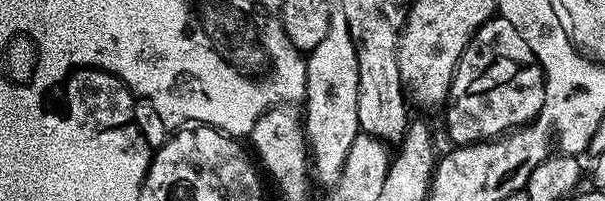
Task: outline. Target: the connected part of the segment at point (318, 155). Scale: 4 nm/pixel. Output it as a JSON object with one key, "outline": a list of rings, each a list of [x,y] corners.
{"outline":[[[324,33],[320,45],[316,45],[305,56],[306,61],[306,98],[304,104],[304,132],[308,144],[308,155],[312,160],[312,175],[325,185],[333,185],[341,172],[345,155],[353,139],[359,135],[357,123],[357,55],[350,55],[350,61],[342,61],[342,43],[328,43],[329,33]]]}

